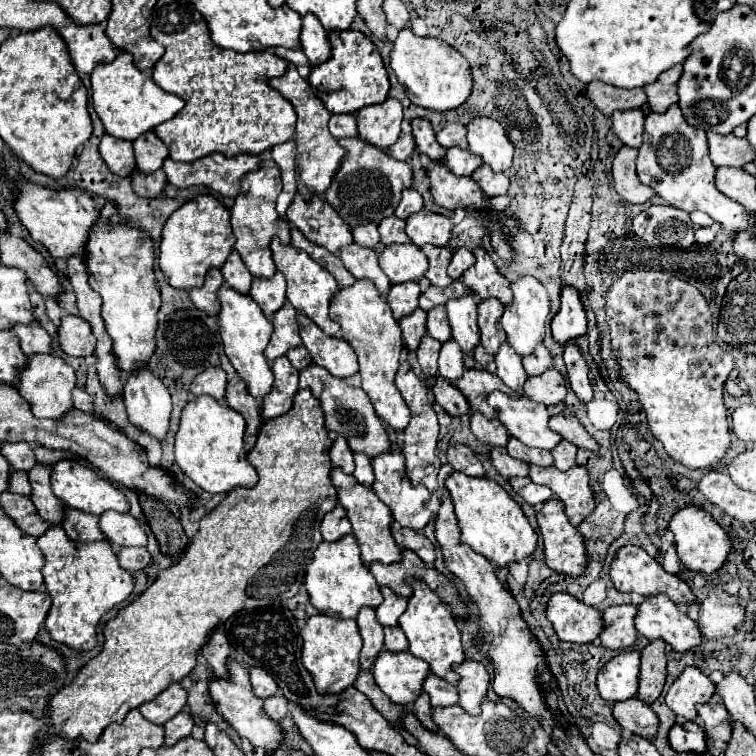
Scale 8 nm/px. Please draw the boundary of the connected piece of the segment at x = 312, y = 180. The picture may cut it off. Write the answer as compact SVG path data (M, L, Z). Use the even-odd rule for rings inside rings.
M288 63L288 69L282 77L270 79L268 83L276 91L280 91L280 95L286 97L298 113L298 123L296 123L296 167L298 167L298 187L300 187L298 191L300 191L300 195L304 195L304 199L308 199L310 195L324 197L326 187L330 185L330 181L344 157L344 147L340 147L338 139L334 139L328 131L330 111L314 95L310 83L298 75L298 71L292 63Z

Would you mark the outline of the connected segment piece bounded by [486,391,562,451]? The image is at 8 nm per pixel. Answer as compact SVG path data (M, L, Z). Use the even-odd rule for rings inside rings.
M492 391L486 401L498 411L498 419L508 433L520 439L524 445L550 451L562 439L558 433L550 431L550 415L542 403L534 403L526 395L510 397L502 391Z

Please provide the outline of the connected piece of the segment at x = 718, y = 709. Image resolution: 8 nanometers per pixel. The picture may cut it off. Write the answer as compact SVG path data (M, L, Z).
M704 703L698 705L698 719L706 731L706 737L712 741L728 741L732 735L732 727L728 723L730 715L720 703Z

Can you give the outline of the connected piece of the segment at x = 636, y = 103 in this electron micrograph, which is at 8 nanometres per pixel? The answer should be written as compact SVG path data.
M592 81L586 87L586 95L592 105L610 117L614 111L636 109L646 103L646 95L642 89L616 89L612 85L604 85L600 81Z

